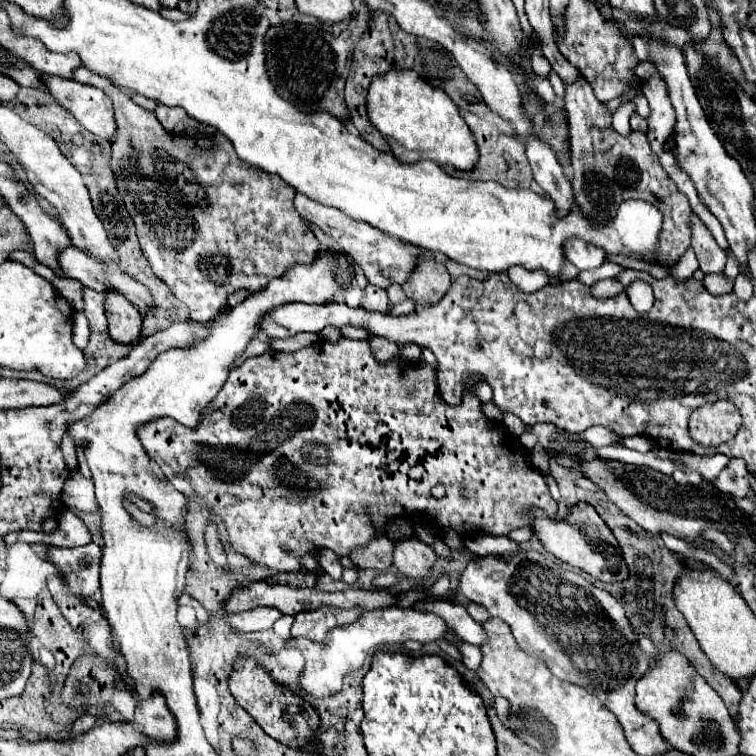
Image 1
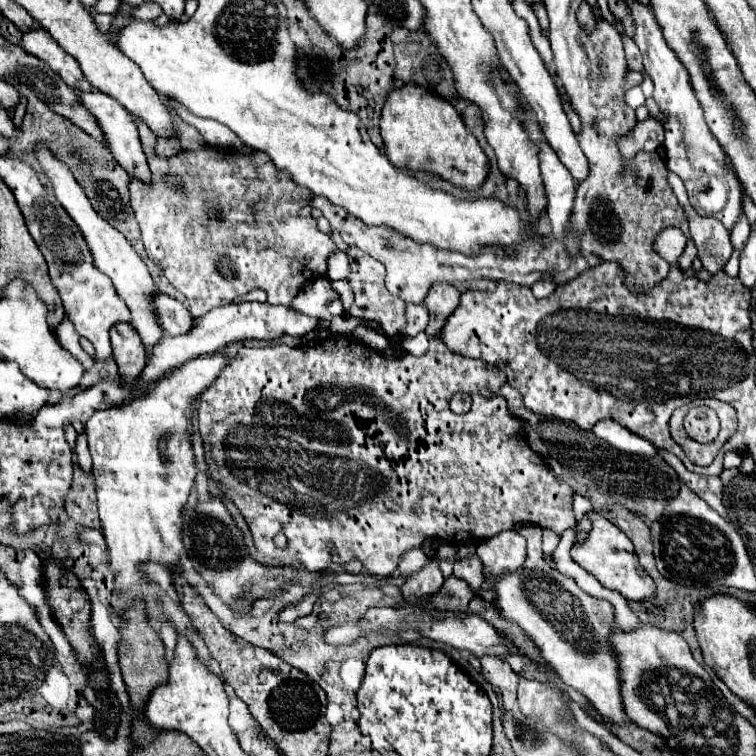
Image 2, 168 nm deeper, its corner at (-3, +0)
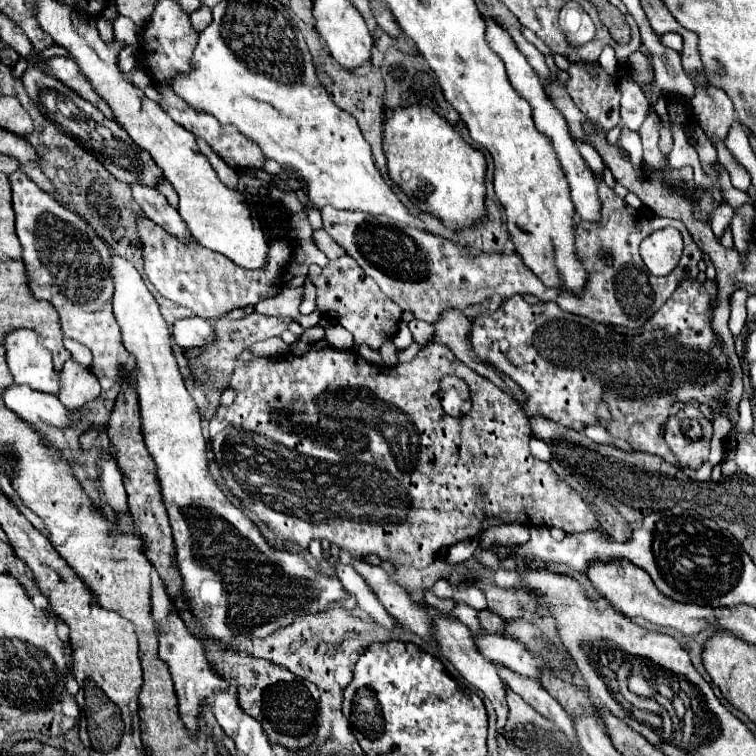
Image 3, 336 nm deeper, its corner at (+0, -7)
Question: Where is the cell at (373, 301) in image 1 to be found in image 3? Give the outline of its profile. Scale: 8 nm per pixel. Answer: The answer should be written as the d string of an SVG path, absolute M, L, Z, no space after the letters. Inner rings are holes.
M344 255L336 261L330 261L322 269L320 277L316 277L312 283L316 287L316 311L320 315L336 319L344 329L348 329L356 345L368 345L370 349L378 351L382 343L390 341L396 335L402 309L392 299L384 297L376 281L370 279L360 269L360 265L354 263L352 257Z

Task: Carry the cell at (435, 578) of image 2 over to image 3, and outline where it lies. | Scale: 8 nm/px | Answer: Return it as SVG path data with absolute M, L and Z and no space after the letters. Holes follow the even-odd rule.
M436 615L434 629L436 629L436 645L444 653L444 657L460 671L460 675L472 687L480 689L492 701L492 705L496 709L496 715L498 715L498 733L504 733L504 725L506 725L506 719L508 719L508 705L506 705L506 689L504 689L504 683L498 677L496 667L488 659L484 659L482 653L478 653L476 643L474 643L468 627L462 625L460 621L452 621L452 619L446 619L446 617Z

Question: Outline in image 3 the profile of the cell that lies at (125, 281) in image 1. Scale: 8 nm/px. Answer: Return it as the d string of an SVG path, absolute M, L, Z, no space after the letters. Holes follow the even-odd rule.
M200 317L176 321L172 335L174 335L174 343L178 343L183 349L204 349L204 347L216 343L216 333L214 333L212 325Z

